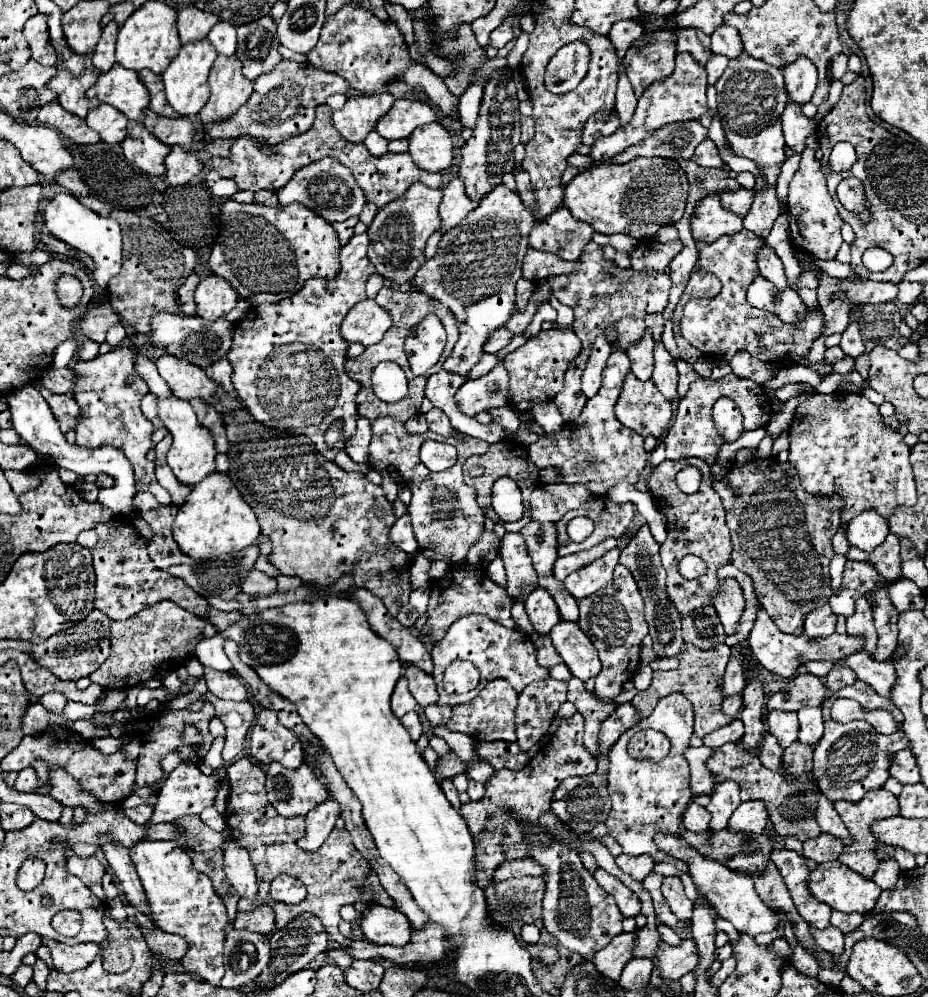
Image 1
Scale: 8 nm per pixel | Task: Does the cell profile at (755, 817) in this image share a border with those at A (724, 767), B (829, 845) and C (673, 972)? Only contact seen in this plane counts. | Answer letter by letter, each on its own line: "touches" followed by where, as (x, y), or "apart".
A: touches (760, 801)
B: apart
C: apart

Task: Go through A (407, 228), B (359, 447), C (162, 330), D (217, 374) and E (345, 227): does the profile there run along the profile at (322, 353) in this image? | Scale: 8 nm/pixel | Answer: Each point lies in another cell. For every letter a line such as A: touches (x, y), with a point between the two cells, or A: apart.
A: touches (368, 244)
B: touches (353, 431)
C: touches (231, 340)
D: touches (232, 375)
E: touches (348, 241)

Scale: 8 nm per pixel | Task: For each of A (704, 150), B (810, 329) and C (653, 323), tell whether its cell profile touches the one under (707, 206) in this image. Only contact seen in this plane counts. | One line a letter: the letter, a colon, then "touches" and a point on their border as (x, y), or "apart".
A: apart
B: touches (725, 235)
C: apart

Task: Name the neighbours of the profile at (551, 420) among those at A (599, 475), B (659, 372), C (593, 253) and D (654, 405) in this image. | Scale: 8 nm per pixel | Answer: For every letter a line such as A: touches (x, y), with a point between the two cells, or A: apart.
A: touches (557, 433)
B: apart
C: touches (558, 411)
D: apart

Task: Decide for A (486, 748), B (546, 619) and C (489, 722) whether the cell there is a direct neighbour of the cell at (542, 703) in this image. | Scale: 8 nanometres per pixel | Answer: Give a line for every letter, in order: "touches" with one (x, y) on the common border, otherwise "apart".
A: touches (520, 747)
B: apart
C: touches (515, 719)

